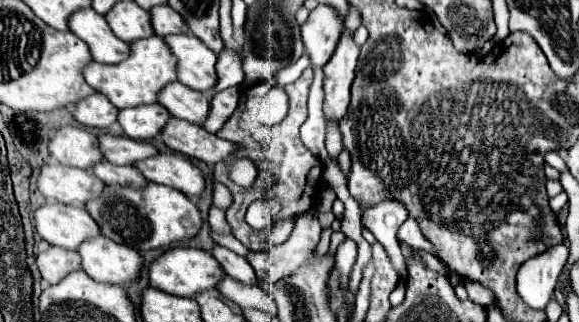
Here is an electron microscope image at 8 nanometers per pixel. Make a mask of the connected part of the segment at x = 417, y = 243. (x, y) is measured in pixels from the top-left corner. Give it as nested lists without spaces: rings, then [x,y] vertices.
[[[409,217],[409,219],[405,221],[405,225],[399,229],[399,233],[397,233],[397,239],[399,239],[401,243],[407,243],[407,245],[415,247],[415,249],[431,251],[431,245],[429,245],[429,241],[423,237],[421,229],[417,227],[417,223],[415,223],[411,217]]]

